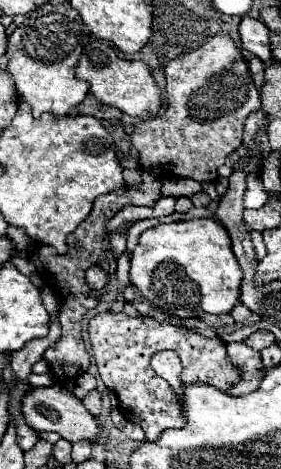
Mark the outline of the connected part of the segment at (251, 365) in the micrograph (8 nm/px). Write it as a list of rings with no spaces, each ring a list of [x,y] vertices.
[[[243,343],[227,345],[227,355],[229,355],[231,363],[239,369],[239,377],[241,377],[239,383],[229,389],[229,393],[243,395],[243,393],[249,393],[251,389],[255,389],[255,385],[259,385],[259,377],[263,375],[263,369],[265,369],[261,363],[261,355]]]

